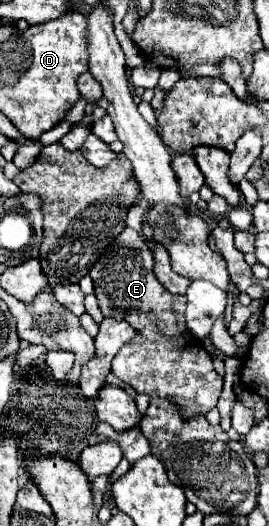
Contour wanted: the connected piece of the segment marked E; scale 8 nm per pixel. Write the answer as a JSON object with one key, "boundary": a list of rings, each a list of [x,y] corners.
{"boundary":[[[126,226],[114,238],[110,250],[112,252],[104,252],[90,270],[98,306],[104,316],[126,320],[140,336],[140,340],[128,342],[114,356],[112,374],[138,394],[168,398],[180,408],[184,420],[208,414],[222,392],[222,378],[216,374],[212,356],[202,342],[186,328],[186,296],[174,296],[158,282],[154,274],[154,254],[140,232]]]}

